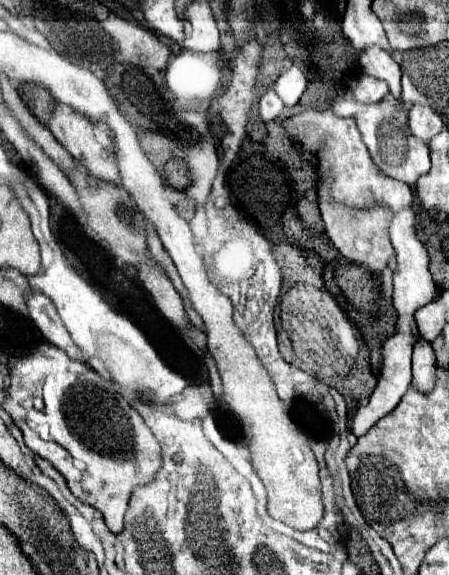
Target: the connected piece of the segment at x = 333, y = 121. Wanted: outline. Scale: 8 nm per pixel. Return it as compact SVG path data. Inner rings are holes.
M306 109L288 119L286 131L294 147L298 149L300 157L304 157L310 165L326 173L326 177L330 177L332 201L338 201L340 205L354 209L368 209L370 205L386 205L392 209L392 213L398 213L398 209L412 207L414 203L412 189L378 171L378 167L370 157L370 151L360 139L360 131L352 117L338 117L332 109L324 109L324 111ZM294 127L306 127L306 129L290 131Z

